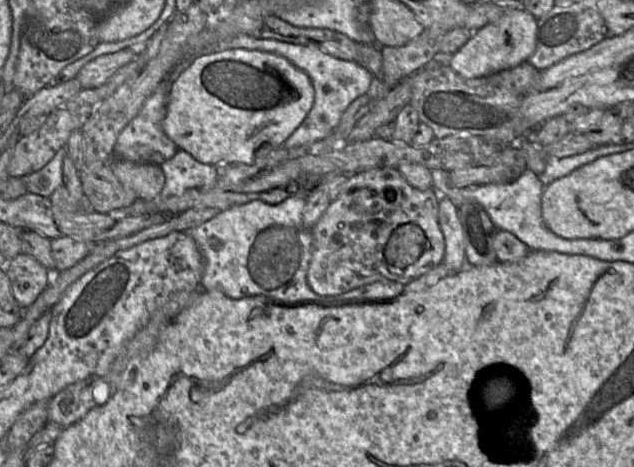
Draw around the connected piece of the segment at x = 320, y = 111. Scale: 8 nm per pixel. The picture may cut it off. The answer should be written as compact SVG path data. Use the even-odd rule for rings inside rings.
M241 35L220 43L217 50L236 48L260 50L280 55L309 76L315 92L314 102L304 120L282 145L287 148L314 143L333 133L346 108L354 99L367 93L373 79L372 73L360 64L336 58L314 46L293 44L273 38Z

